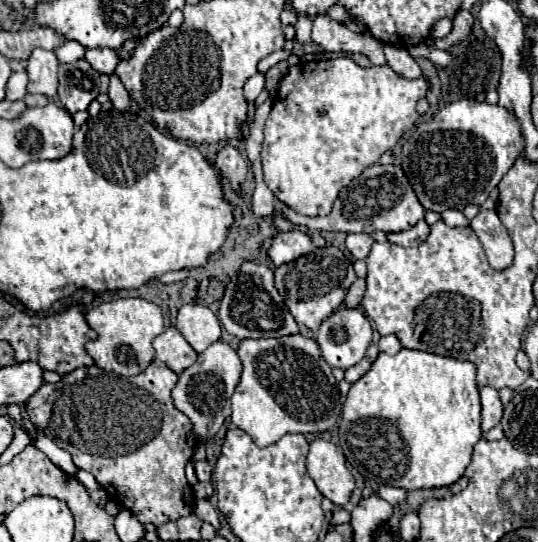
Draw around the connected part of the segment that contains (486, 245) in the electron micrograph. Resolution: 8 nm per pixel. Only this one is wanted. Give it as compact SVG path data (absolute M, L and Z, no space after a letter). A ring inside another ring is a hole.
M480 208L476 218L470 222L470 228L480 238L488 262L494 270L506 270L508 266L512 266L514 244L508 230L502 226L496 210Z

